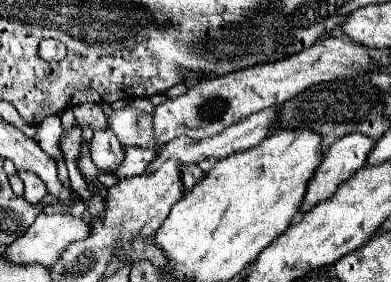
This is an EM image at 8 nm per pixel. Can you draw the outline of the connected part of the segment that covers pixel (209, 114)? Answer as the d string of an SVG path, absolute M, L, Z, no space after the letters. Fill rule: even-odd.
M319 38L311 48L305 52L293 54L289 58L257 64L239 72L229 72L225 76L205 78L193 84L183 96L167 100L165 104L157 106L153 112L153 138L159 146L167 144L177 136L189 136L191 140L203 140L223 132L229 124L235 124L255 112L271 108L275 104L283 104L285 100L297 96L305 88L355 76L359 72L375 70L375 62L367 56L365 46L351 42L349 38Z

